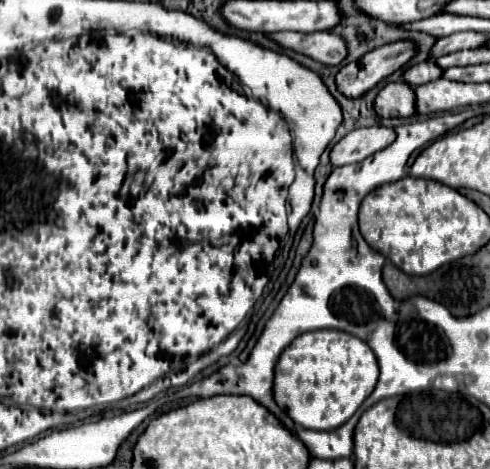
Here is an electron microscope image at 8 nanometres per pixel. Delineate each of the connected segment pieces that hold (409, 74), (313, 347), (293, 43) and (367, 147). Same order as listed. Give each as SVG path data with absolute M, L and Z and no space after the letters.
M425 60L421 64L415 64L411 68L407 68L403 72L403 80L409 84L409 86L421 86L421 84L427 84L431 80L437 80L441 78L441 68L433 62L433 60Z
M315 330L297 336L279 356L273 378L273 398L301 428L333 430L347 422L373 392L379 366L371 348L341 330Z
M275 32L269 38L281 48L305 54L327 66L337 66L347 56L345 40L333 32Z
M371 126L371 128L357 128L343 136L331 148L331 164L345 166L363 162L367 156L387 148L395 140L395 130L385 126Z

